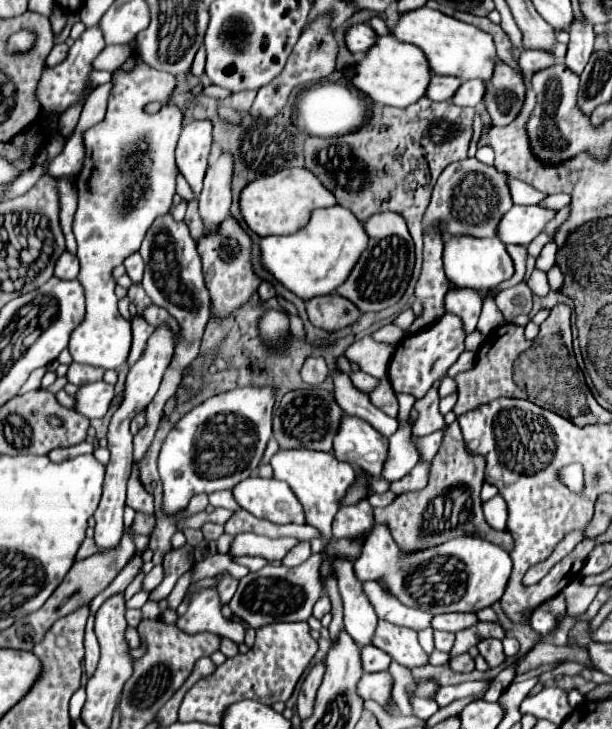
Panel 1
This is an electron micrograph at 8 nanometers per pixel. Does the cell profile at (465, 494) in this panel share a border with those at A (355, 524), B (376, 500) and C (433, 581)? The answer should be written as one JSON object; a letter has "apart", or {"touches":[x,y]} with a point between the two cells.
{"A":{"touches":[373,516]},"B":{"touches":[387,504]},"C":{"touches":[439,544]}}

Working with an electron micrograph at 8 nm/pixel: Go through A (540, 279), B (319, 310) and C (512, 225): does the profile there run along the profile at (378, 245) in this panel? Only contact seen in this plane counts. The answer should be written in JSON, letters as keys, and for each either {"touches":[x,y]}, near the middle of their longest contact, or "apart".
{"A":"apart","B":{"touches":[349,301]},"C":"apart"}

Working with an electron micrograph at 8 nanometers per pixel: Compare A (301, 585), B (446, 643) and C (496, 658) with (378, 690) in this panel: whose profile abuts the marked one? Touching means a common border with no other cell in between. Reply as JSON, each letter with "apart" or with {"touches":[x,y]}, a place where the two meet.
{"A":"apart","B":"apart","C":"apart"}

